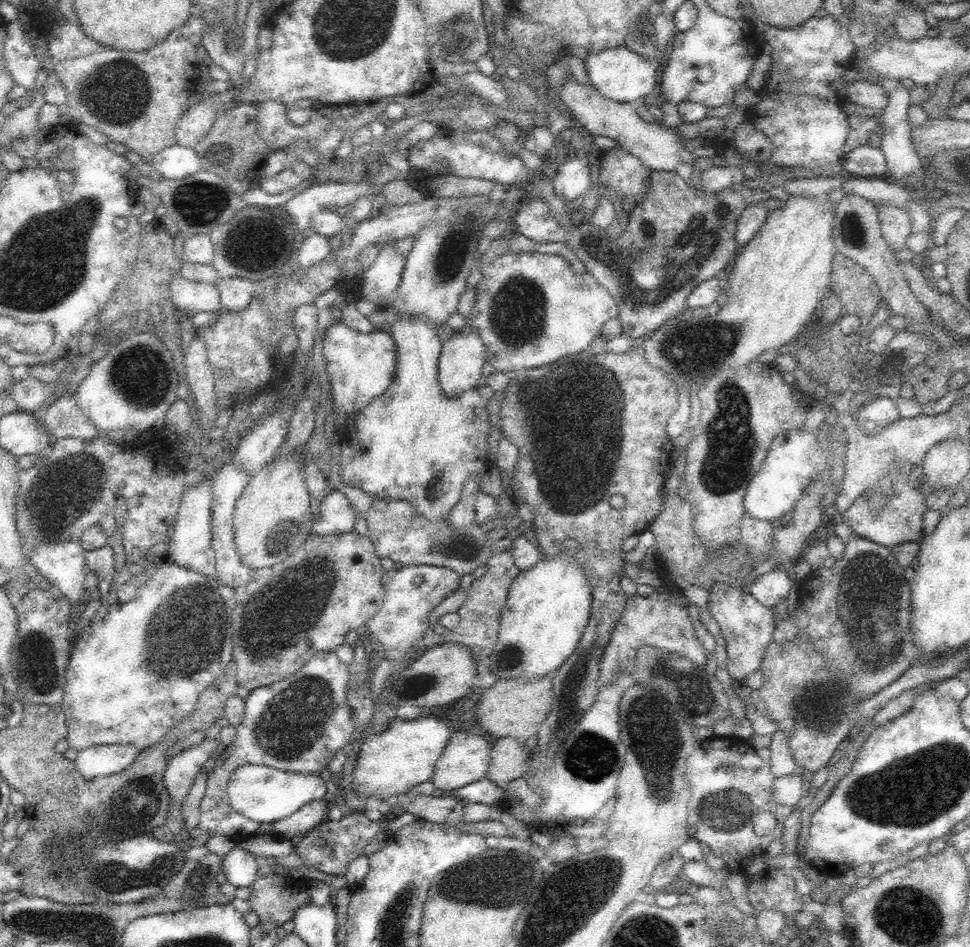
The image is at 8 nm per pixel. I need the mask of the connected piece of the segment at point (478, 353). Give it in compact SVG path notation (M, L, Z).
M453 332L444 340L439 356L439 384L448 398L459 398L464 392L478 387L478 379L482 376L486 349L483 340L472 332Z

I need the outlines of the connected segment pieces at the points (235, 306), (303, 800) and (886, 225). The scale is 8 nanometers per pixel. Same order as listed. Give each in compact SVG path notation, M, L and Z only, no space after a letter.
M224 278L218 281L221 311L242 310L252 301L256 283L242 278Z
M256 764L240 766L231 776L227 785L227 796L236 813L251 822L272 825L299 810L304 804L322 800L326 784L316 774L296 774Z
M884 205L879 210L881 233L893 251L906 248L907 238L913 233L910 215L906 207Z

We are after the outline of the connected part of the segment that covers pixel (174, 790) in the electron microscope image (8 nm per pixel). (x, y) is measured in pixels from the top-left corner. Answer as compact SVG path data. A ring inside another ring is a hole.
M205 740L185 749L182 753L168 760L165 774L164 785L172 804L184 802L188 791L192 788L194 780L200 770L204 770L204 764L210 758L210 754L214 752L220 744L220 740Z

